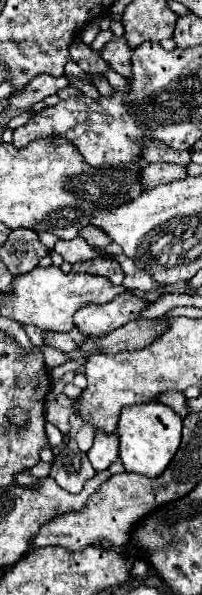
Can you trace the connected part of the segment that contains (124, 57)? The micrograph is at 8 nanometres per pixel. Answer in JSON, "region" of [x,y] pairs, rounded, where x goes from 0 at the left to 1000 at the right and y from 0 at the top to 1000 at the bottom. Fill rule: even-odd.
{"region":[[[554,64],[515,74],[515,81],[495,84],[505,97],[584,121],[604,124],[614,131],[644,131],[644,94],[653,94],[653,84],[634,81],[624,67],[614,64]]]}

